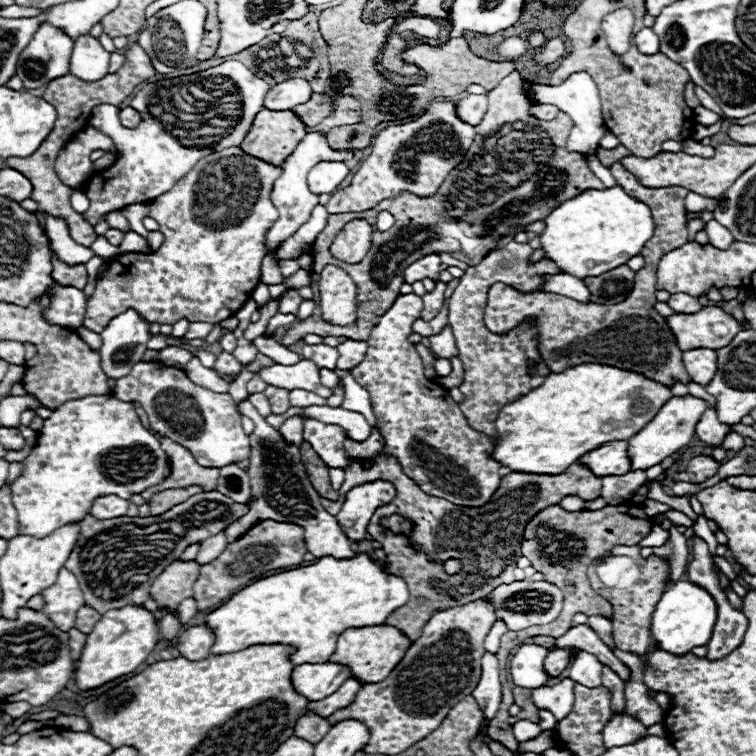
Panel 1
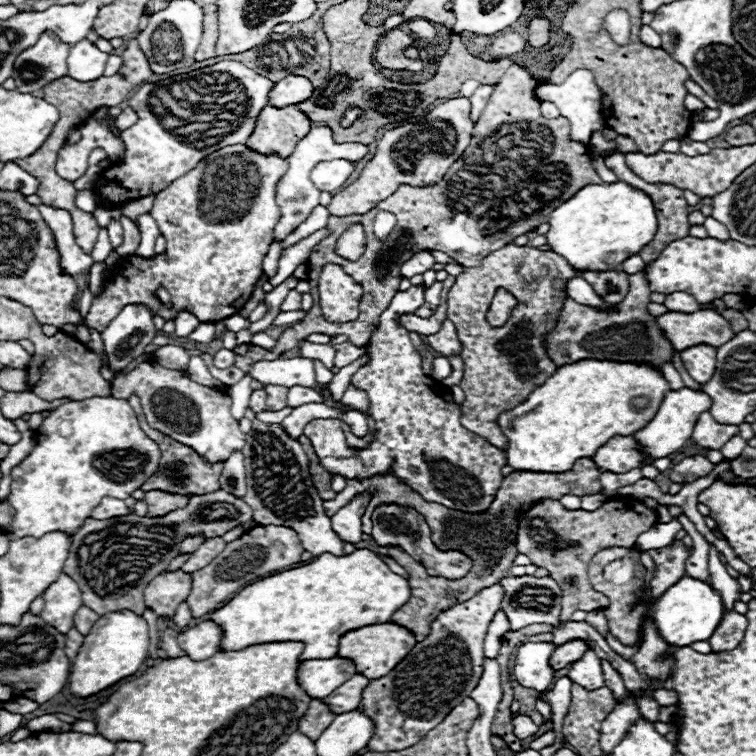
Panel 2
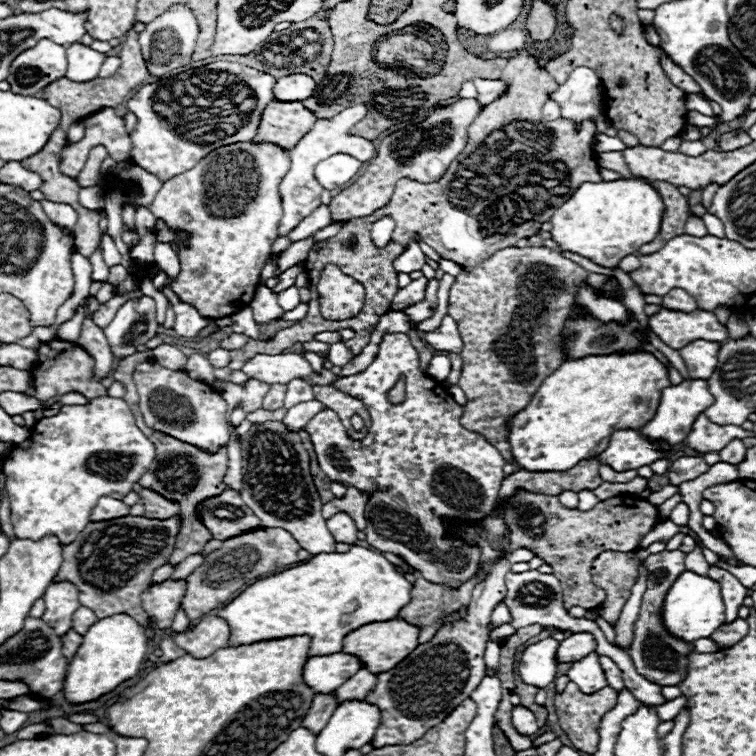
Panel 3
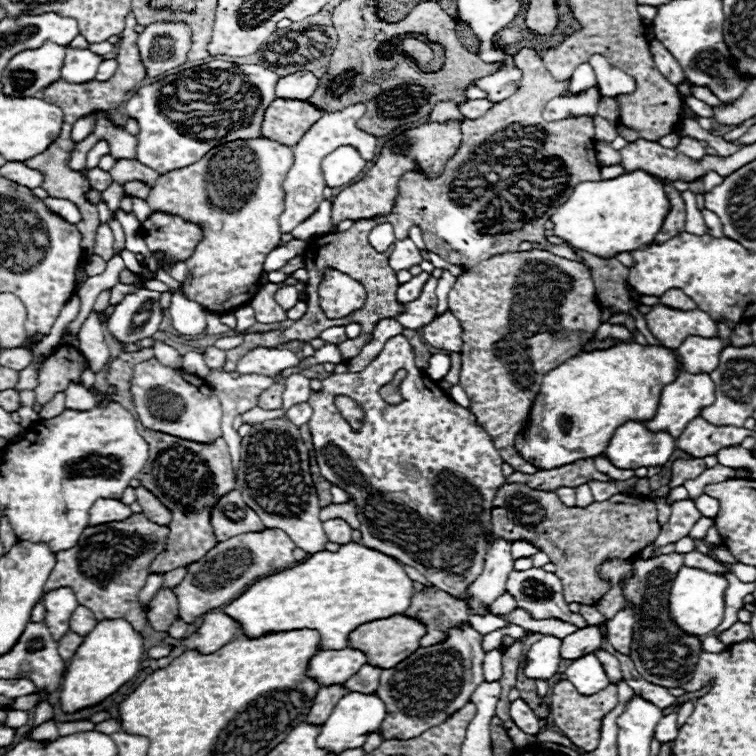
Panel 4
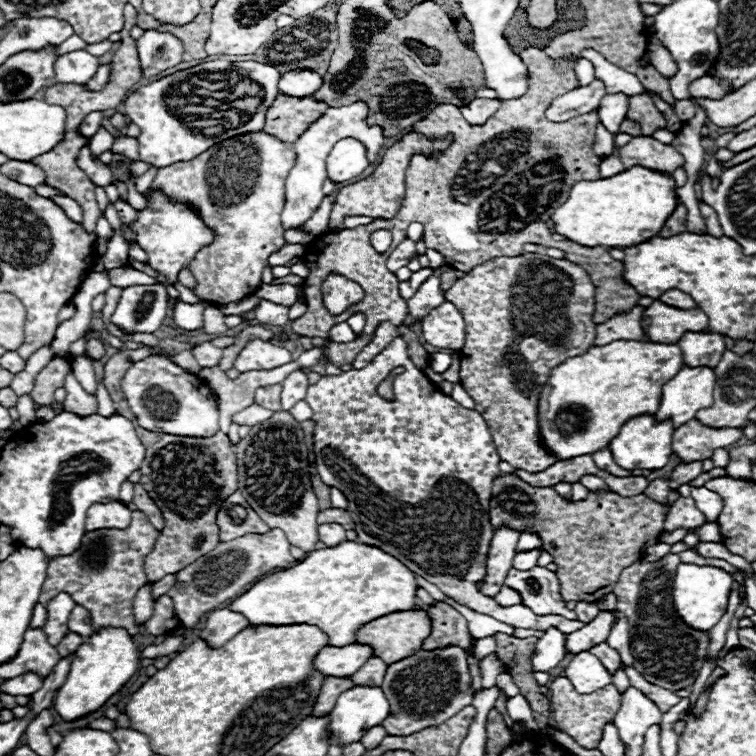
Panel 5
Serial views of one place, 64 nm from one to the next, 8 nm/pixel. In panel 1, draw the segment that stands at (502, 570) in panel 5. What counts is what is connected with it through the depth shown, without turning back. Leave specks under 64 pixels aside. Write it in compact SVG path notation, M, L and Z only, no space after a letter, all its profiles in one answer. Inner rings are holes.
M472 600L464 606L442 610L428 620L422 636L412 642L406 656L390 672L388 678L374 684L364 684L356 696L356 702L332 714L328 720L336 724L348 716L354 716L368 724L370 740L364 746L366 754L400 754L428 732L436 730L448 710L468 696L482 674L480 656L484 656L484 638L496 622L496 610L488 600Z

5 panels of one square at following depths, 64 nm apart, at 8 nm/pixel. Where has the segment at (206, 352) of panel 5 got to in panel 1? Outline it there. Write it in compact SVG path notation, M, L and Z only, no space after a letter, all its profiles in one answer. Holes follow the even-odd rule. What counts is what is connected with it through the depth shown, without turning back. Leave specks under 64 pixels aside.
M220 352L216 356L216 366L214 368L222 374L236 374L236 372L240 372L240 362L234 358L234 354Z

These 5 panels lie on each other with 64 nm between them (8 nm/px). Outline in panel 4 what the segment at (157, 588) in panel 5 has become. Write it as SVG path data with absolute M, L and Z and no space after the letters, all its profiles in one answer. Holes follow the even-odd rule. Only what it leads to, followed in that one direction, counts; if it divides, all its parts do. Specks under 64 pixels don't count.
M184 566L184 568L176 568L176 572L168 572L168 574L164 574L164 584L162 584L162 588L174 588L174 586L184 578L186 568L188 568L188 566Z

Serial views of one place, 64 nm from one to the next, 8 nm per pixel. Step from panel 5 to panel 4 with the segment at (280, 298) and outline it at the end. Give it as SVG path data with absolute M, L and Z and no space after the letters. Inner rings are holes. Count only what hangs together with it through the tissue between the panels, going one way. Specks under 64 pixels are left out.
M282 286L282 288L278 288L276 294L274 294L274 300L284 310L290 310L298 302L298 290L296 290L296 286Z

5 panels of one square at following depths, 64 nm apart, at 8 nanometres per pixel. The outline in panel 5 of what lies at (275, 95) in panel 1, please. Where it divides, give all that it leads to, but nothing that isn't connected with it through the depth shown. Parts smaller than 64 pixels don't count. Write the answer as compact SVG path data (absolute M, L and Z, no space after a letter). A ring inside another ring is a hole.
M290 70L280 76L278 90L288 96L310 96L322 86L322 76L314 70Z

